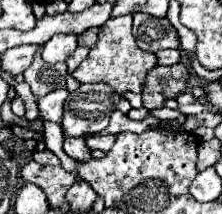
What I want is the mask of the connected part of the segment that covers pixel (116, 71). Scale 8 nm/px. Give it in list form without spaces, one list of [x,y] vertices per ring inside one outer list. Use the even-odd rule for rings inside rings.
[[[119,16],[119,18],[111,18],[101,30],[99,30],[99,40],[97,44],[91,48],[89,56],[81,62],[81,66],[73,72],[73,76],[85,84],[85,82],[105,82],[109,84],[117,94],[129,90],[129,92],[141,92],[143,88],[143,80],[147,76],[147,72],[157,66],[157,58],[153,52],[145,52],[139,50],[133,34],[131,34],[131,24],[133,24],[133,16]]]

